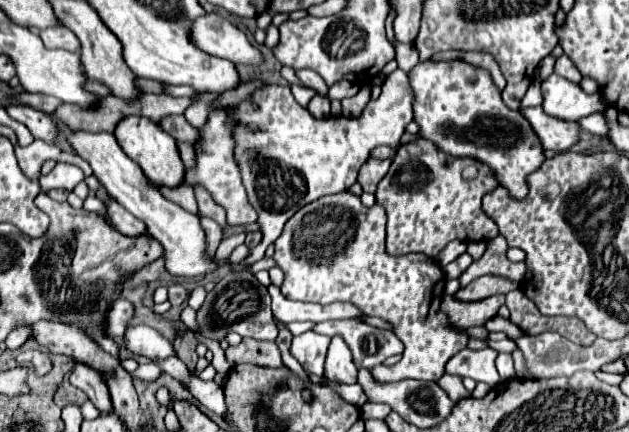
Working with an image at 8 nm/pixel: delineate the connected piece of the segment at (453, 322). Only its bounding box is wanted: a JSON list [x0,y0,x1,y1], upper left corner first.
[442,296,504,330]

